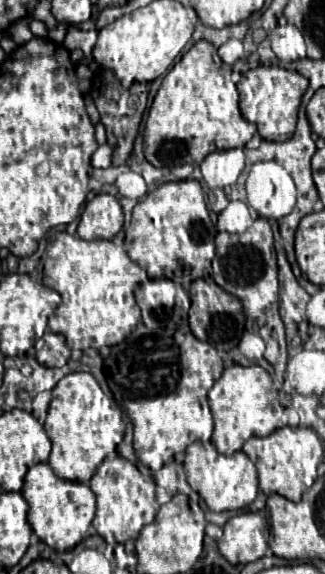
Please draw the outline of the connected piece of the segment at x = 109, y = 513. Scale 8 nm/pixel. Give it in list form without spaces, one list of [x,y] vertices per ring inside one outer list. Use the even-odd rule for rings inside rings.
[[[122,456],[112,460],[106,458],[92,476],[90,488],[96,494],[96,516],[92,526],[108,544],[122,544],[138,538],[142,526],[150,524],[160,508],[156,502],[156,482],[152,476],[140,474],[140,470]]]

